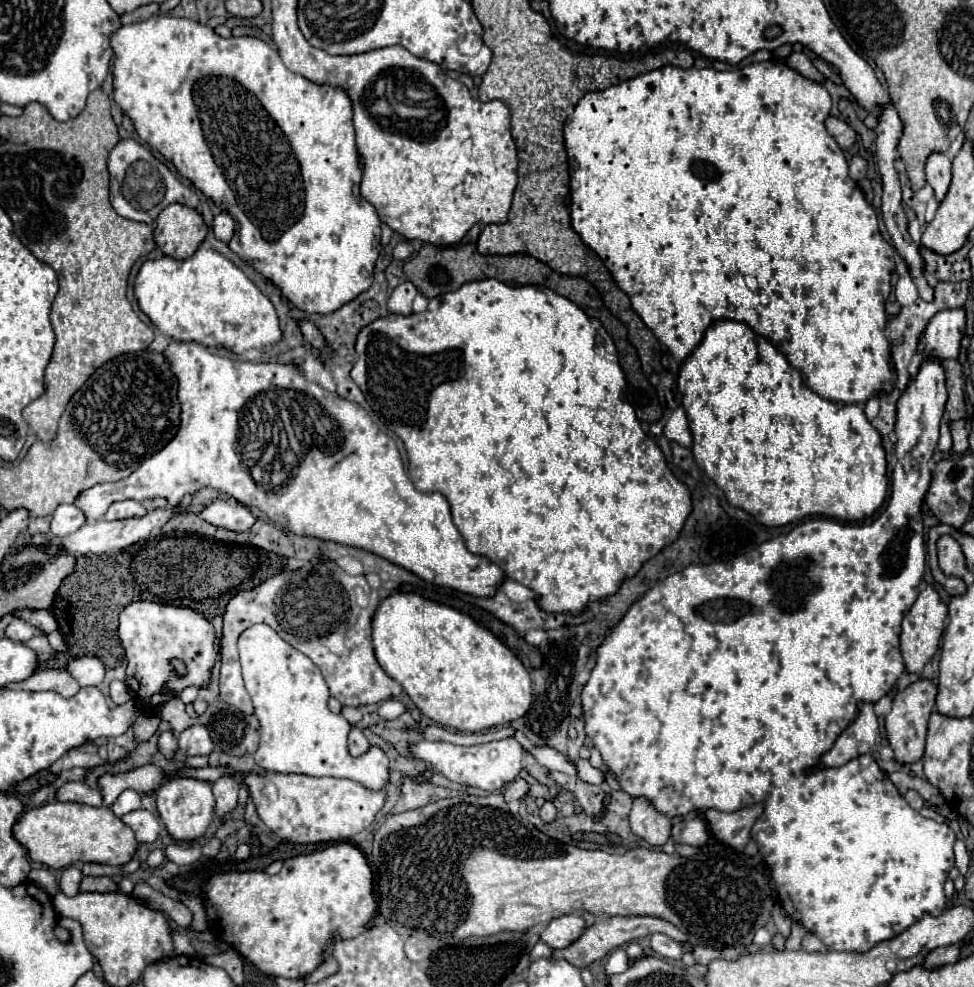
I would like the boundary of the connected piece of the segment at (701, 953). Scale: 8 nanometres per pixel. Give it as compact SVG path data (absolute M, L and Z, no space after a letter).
M695 947L693 955L695 955L695 961L697 961L697 963L705 963L705 965L707 965L709 961L719 959L719 957L721 957L721 951L715 951L715 949L711 949L711 947Z

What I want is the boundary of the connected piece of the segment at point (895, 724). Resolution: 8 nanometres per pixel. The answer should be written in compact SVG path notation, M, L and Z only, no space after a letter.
M919 679L911 683L905 691L897 693L893 697L893 709L885 717L885 729L887 729L887 739L891 749L895 751L895 761L901 765L911 765L917 763L923 757L925 749L925 733L927 733L927 717L931 715L933 703L935 703L937 689L929 679Z

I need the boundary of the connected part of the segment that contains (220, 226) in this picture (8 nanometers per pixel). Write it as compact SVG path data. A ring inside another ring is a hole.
M221 213L215 217L215 223L213 223L213 231L215 231L215 237L219 241L231 241L233 237L233 231L235 231L235 221L229 213Z

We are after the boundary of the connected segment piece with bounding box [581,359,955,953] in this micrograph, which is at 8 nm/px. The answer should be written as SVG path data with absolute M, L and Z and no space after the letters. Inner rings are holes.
M927 359L923 361L923 365L919 367L919 373L915 377L915 381L911 381L903 393L903 397L897 401L897 423L895 423L895 433L897 433L897 443L895 443L895 455L899 457L897 459L897 465L893 469L893 475L891 475L891 499L889 499L889 505L881 511L879 517L875 517L873 521L867 521L867 523L841 523L841 521L835 521L835 519L823 519L823 517L817 517L817 519L807 519L803 523L799 523L795 529L791 529L787 535L779 535L775 539L769 539L765 543L761 543L759 547L755 547L753 551L747 551L739 557L735 557L733 561L727 561L727 563L711 563L711 565L689 565L687 569L683 569L681 573L675 573L671 577L667 577L665 581L657 583L655 587L651 587L637 603L633 603L633 607L627 611L627 615L621 619L621 623L617 627L613 627L603 645L597 649L597 665L595 669L591 671L591 677L587 681L587 685L583 687L583 693L581 693L581 701L583 701L583 717L585 717L585 733L593 739L595 747L601 751L603 755L603 763L607 765L607 771L619 781L619 785L623 787L625 793L629 793L631 797L647 797L655 807L657 811L665 813L667 817L675 817L675 815L687 815L689 811L705 811L705 809L717 809L717 811L737 811L741 807L747 807L747 805L755 805L755 803L765 803L765 811L763 815L757 819L757 823L753 825L753 833L751 837L757 841L757 847L765 859L765 863L769 865L771 869L771 875L773 875L773 881L777 885L777 895L781 897L781 905L785 909L785 913L795 919L797 923L801 923L809 933L817 935L829 951L867 951L871 949L873 945L881 943L881 941L887 941L895 935L899 935L901 931L905 931L907 927L911 927L913 923L917 923L925 913L931 913L931 915L941 915L943 913L943 907L945 907L945 893L943 893L943 883L949 875L949 869L955 865L953 861L953 843L955 843L955 833L949 829L947 823L937 823L933 819L925 819L921 817L903 797L901 793L895 789L895 785L889 781L889 777L879 771L873 755L867 755L867 757L857 757L857 759L851 759L849 763L845 763L843 767L837 767L837 769L821 769L817 773L807 773L805 775L805 769L815 765L821 757L821 753L829 751L829 747L833 747L835 739L841 735L841 731L847 727L847 723L851 723L857 715L859 715L859 703L877 703L881 697L885 697L891 687L895 685L895 681L899 679L899 675L905 671L905 663L903 663L903 657L901 657L901 649L899 649L899 633L901 633L901 619L903 619L903 613L907 613L907 609L913 605L917 593L919 593L919 585L921 585L921 577L923 577L923 571L925 571L925 545L923 545L923 517L921 517L921 503L923 503L923 497L927 493L927 487L931 483L931 469L929 469L929 459L933 457L935 453L935 447L937 447L937 441L939 441L939 421L941 421L941 415L943 415L943 409L945 409L945 401L947 401L947 389L945 389L945 371L943 367L935 361L935 359ZM665 789L675 789L677 799L675 801L665 801Z

